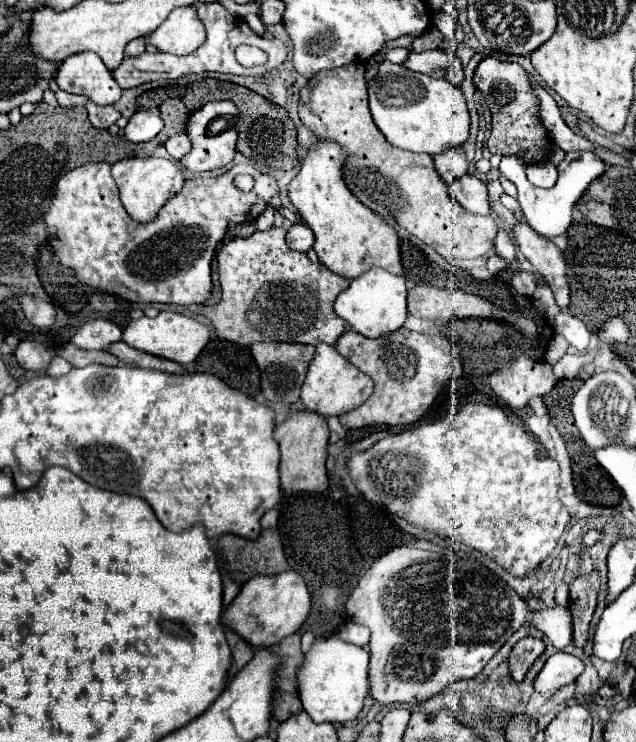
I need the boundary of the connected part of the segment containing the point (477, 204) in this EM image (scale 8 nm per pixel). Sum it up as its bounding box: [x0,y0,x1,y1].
[449,175,489,215]

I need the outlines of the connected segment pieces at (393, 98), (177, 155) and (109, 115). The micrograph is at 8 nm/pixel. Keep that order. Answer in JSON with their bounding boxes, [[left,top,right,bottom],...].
[[369,61,469,155],[163,133,191,161],[85,101,121,129]]

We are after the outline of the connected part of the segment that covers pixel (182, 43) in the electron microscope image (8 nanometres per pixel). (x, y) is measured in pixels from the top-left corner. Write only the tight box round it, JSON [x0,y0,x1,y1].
[149,7,205,55]

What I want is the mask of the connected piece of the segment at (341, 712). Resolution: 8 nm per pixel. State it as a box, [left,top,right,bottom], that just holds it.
[297,637,369,723]

